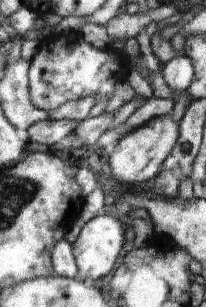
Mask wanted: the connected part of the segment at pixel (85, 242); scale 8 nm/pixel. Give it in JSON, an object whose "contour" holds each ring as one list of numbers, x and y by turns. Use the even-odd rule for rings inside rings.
{"contour":[[102,213,81,227,72,251,78,266,78,280,104,278,116,266,124,248,124,230,116,217]]}

